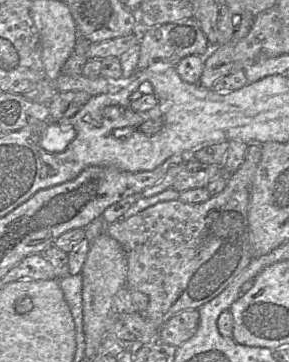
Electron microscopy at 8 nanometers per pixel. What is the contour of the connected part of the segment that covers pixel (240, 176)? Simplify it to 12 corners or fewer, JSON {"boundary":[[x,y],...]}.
{"boundary":[[262,145],[202,203],[160,201],[106,233],[157,329],[252,260]]}

